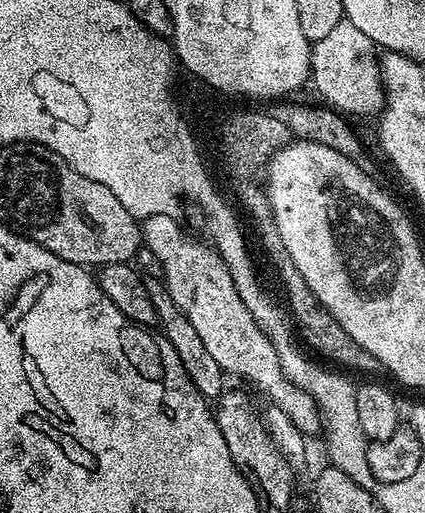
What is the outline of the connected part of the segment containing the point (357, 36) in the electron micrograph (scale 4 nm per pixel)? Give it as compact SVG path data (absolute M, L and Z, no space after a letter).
M347 19L335 25L326 37L312 43L311 84L322 97L320 99L345 116L371 118L378 115L386 102L386 87L382 67L375 53L376 47L369 36Z

